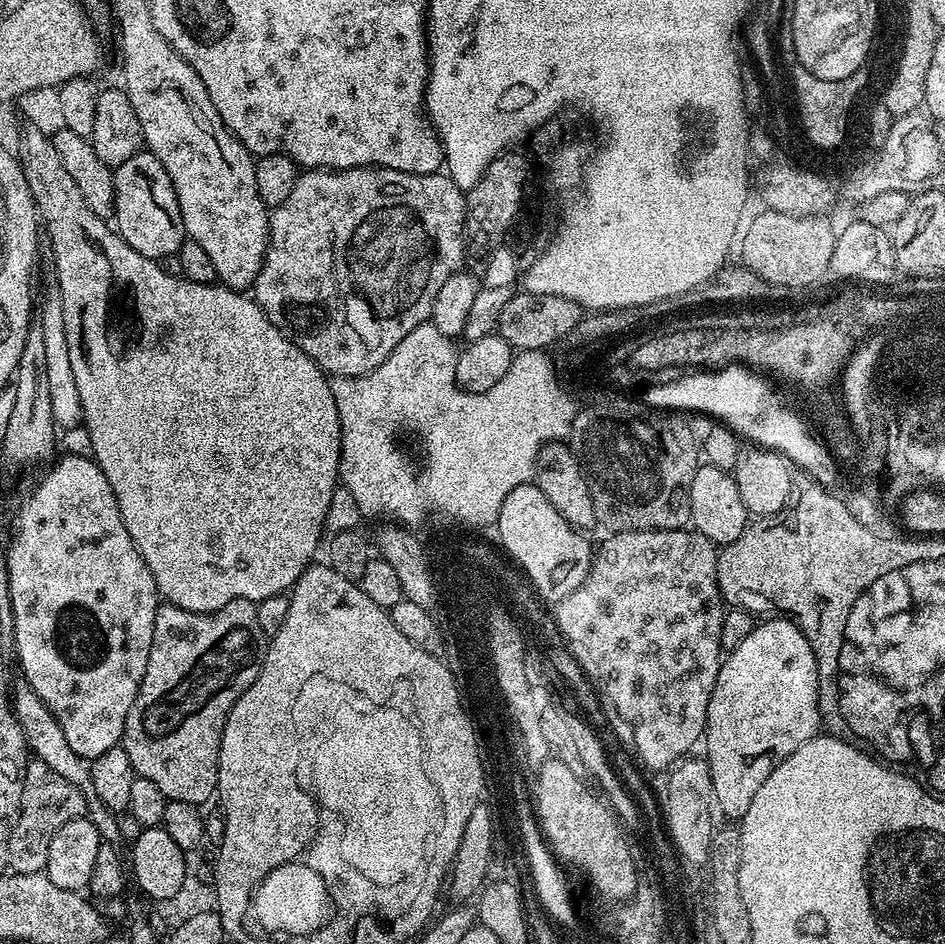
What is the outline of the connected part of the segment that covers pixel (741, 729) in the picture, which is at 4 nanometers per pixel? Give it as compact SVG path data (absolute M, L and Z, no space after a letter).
M768 618L763 622L757 623L753 632L739 644L733 652L727 653L723 657L720 665L720 673L716 679L716 685L712 691L710 698L710 706L708 707L708 724L704 728L702 737L703 747L708 747L706 761L712 779L712 798L715 807L724 816L729 816L729 821L739 822L743 820L746 810L750 810L750 802L754 802L754 794L758 794L758 789L762 787L762 782L766 782L766 778L770 778L770 774L781 764L786 758L790 758L790 754L794 754L794 750L798 750L798 746L802 746L806 742L810 742L822 728L820 719L820 691L818 690L818 674L816 669L816 659L814 658L814 650L810 650L810 642L806 642L806 638L800 632L797 624L792 623L788 618Z

